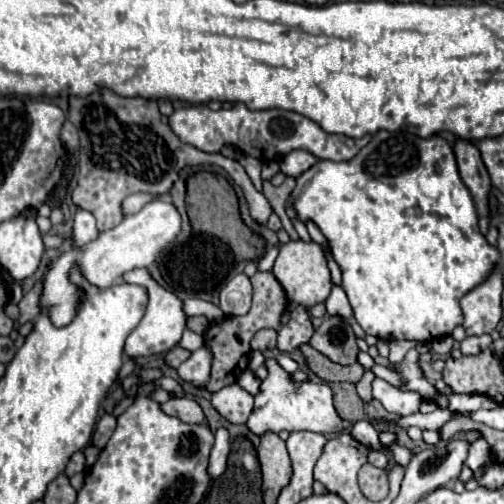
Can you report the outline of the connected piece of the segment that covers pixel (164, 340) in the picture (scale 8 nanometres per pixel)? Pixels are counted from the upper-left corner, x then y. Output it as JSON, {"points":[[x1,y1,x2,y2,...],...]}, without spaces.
{"points":[[133,269,131,273,123,275,123,281,145,285,147,291,149,291,147,311,145,311,139,327,135,327,133,333,127,337,125,355,129,355,129,357,147,357,147,355,153,355,153,353,165,353,165,351,173,349,181,341,181,335,185,331,185,323,187,323,187,315,183,311,183,301,175,293,163,289,151,277,151,273,147,269]]}

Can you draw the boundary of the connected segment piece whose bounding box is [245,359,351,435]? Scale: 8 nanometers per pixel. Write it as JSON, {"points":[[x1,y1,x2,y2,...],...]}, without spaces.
{"points":[[273,359,267,361,267,369,269,369,269,377,263,381,259,395,255,397,255,407,253,407,247,423,245,423,251,433,255,433,255,435,263,435,265,431,281,433,283,429,287,429,287,431,303,431,305,429,305,431,317,431,317,433,335,433,335,431,341,431,345,427,351,427,349,421,343,421,337,415,337,411,333,407,333,393,331,393,331,389,327,385,323,385,323,383,309,383,309,381,293,383,289,373,283,371]]}

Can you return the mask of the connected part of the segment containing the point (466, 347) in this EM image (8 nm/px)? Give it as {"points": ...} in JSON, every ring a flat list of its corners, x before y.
{"points":[[489,335,465,337,461,341,461,353,463,355,477,355,483,349,487,349,489,345,491,345,491,337]]}

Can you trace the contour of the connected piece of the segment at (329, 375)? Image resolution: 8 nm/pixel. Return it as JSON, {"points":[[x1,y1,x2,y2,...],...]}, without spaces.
{"points":[[303,343,299,345,299,351,305,357,305,363,309,365,309,369,323,381,349,381,349,383,357,383,365,369,359,363,353,365,335,365,333,361,329,361,323,353,315,351,311,345]]}

